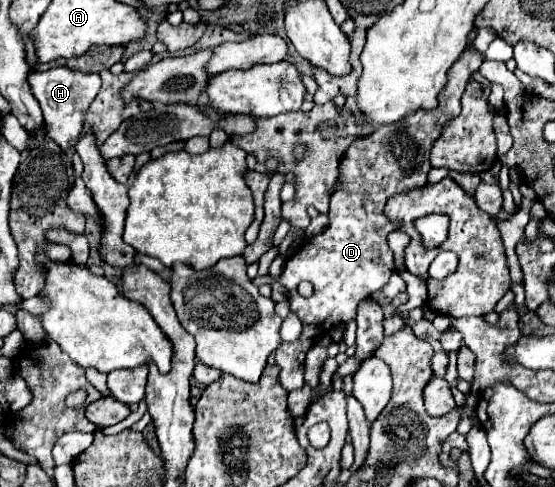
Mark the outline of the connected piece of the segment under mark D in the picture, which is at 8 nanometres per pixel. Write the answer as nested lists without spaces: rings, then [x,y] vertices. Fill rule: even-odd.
[[[464,51],[464,55],[448,71],[448,83],[440,93],[436,111],[414,111],[404,119],[404,127],[380,127],[372,135],[358,139],[344,153],[340,161],[338,187],[330,195],[330,225],[304,241],[304,245],[286,259],[284,271],[278,283],[288,289],[290,311],[304,323],[302,337],[294,343],[282,343],[274,353],[274,363],[280,367],[280,385],[288,391],[304,385],[304,355],[314,345],[320,333],[334,329],[340,323],[356,319],[356,307],[372,293],[380,291],[394,273],[394,255],[388,249],[386,237],[398,227],[384,217],[382,209],[388,197],[426,185],[430,167],[432,143],[440,137],[442,125],[460,115],[460,97],[470,75],[482,65],[484,57],[476,51]],[[300,281],[314,285],[314,295],[304,299],[296,287]]]

